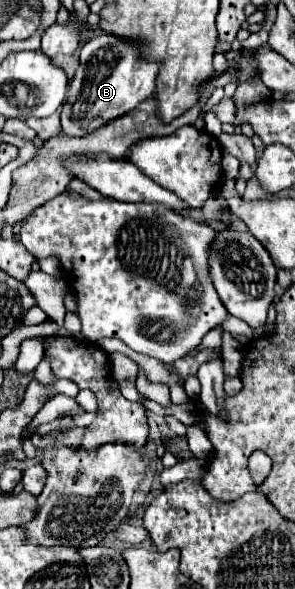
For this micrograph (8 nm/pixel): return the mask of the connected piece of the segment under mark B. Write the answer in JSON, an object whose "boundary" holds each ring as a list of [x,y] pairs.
{"boundary":[[[108,33],[96,35],[80,51],[80,65],[72,77],[66,105],[60,113],[62,131],[70,137],[84,137],[108,121],[130,113],[154,93],[158,69],[160,63],[140,59],[138,47],[134,43]]]}

